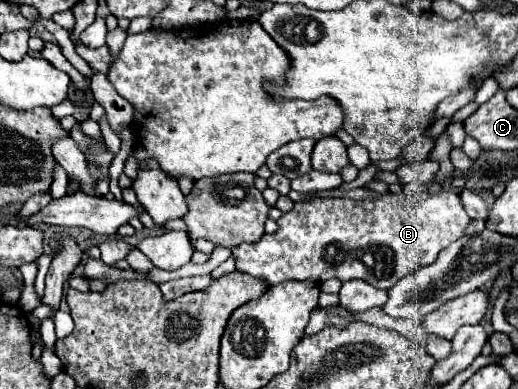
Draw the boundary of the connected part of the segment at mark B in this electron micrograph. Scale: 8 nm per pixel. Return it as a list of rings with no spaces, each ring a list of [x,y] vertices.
[[[409,182],[399,194],[385,192],[383,198],[375,200],[313,198],[309,202],[295,202],[293,210],[277,220],[279,230],[275,234],[265,234],[255,244],[235,246],[233,256],[237,258],[237,270],[255,274],[257,278],[263,278],[269,286],[281,284],[285,280],[325,282],[327,278],[339,278],[341,282],[345,282],[359,278],[369,282],[371,286],[387,290],[395,286],[395,282],[399,282],[403,276],[435,262],[437,254],[445,246],[463,236],[469,222],[471,218],[467,216],[459,194],[455,194],[449,186],[433,194],[423,182]]]

